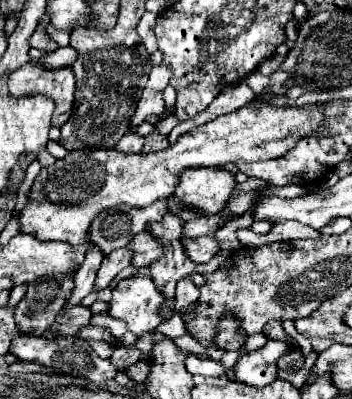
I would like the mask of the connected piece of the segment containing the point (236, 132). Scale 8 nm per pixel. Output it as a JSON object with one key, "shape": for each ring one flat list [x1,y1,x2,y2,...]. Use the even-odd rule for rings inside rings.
{"shape":[[247,103,245,107,221,115,191,133,181,135,173,147,157,153,125,155,115,149,103,151,71,151,55,165,43,167,37,175,29,201,19,215,21,231,33,233,45,241,81,243,87,239,89,223,107,207,129,203,133,207,149,207,157,199,175,193,181,173,191,167,223,167,239,161,269,161,287,155,299,139,311,137,325,127,325,105,277,107],[193,161,199,161,193,165]]}

